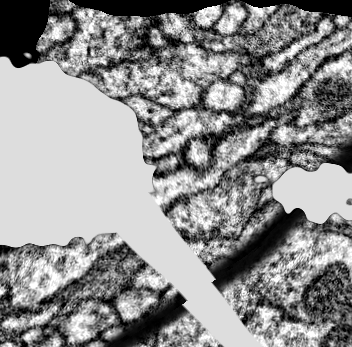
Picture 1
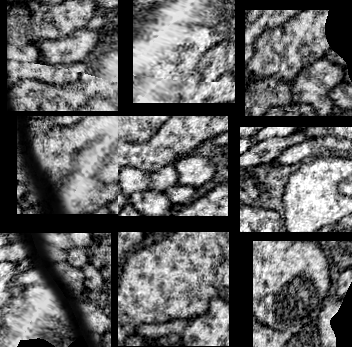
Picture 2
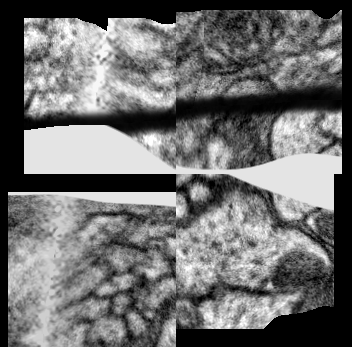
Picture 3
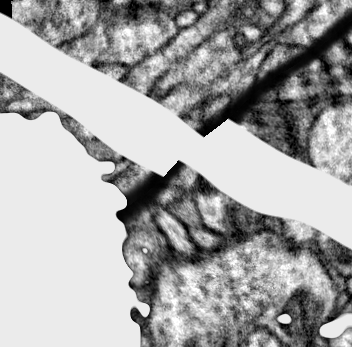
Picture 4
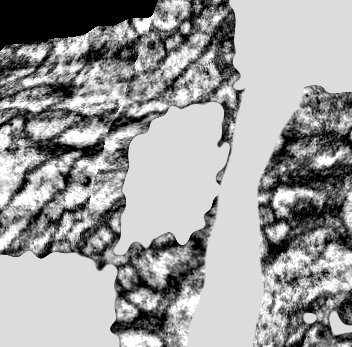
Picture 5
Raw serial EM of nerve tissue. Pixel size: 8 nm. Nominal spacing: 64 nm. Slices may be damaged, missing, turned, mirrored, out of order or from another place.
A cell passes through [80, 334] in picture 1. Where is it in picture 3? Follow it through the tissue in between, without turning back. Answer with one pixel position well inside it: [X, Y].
[81, 287]

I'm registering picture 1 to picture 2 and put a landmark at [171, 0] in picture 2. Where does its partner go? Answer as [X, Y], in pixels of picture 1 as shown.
[275, 82]

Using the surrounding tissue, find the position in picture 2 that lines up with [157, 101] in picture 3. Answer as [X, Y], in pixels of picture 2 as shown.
[62, 48]

